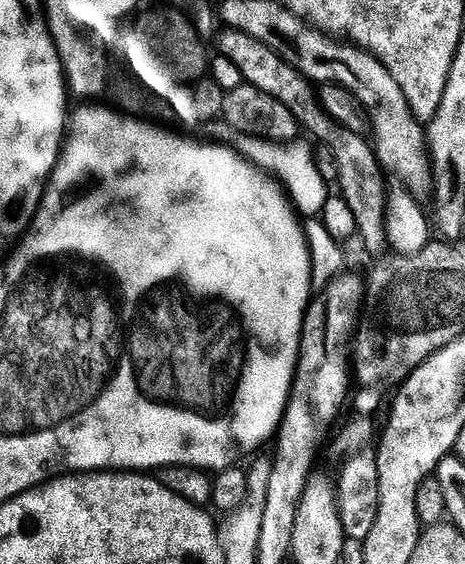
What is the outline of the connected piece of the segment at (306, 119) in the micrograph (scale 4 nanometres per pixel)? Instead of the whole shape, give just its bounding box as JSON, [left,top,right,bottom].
[216,29,387,245]

